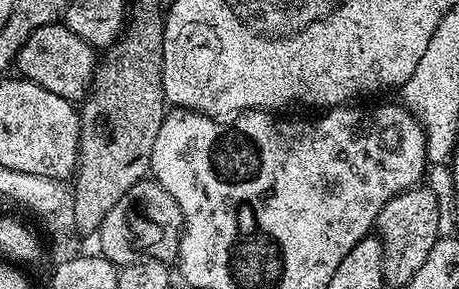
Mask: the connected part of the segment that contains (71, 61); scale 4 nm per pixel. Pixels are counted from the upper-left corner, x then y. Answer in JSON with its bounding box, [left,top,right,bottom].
[17,22,97,102]

